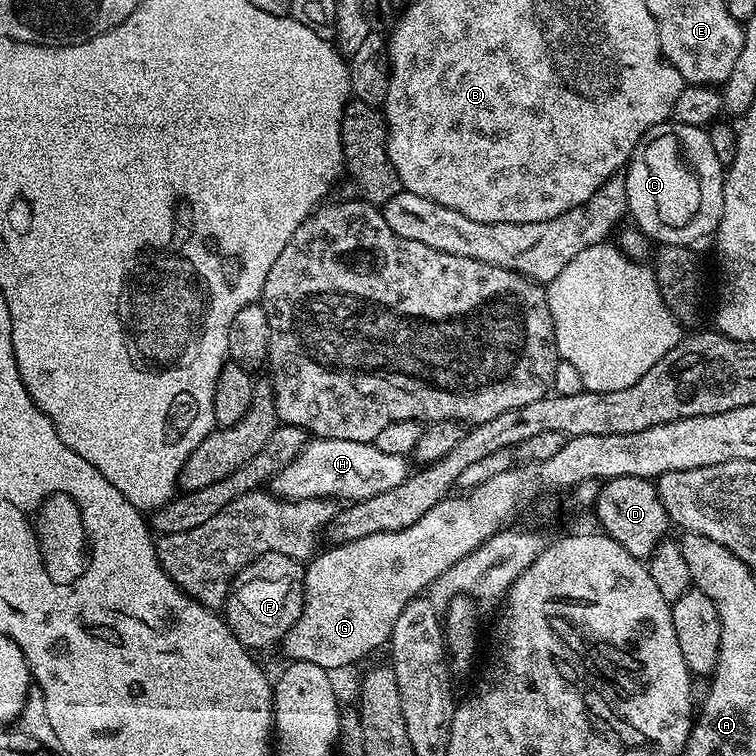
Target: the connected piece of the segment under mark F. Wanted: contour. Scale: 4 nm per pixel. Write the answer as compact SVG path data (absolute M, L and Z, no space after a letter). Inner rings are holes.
M268 552L250 562L232 579L222 615L245 648L257 650L272 648L275 644L277 647L284 635L296 625L304 612L304 569L301 561L286 554Z

